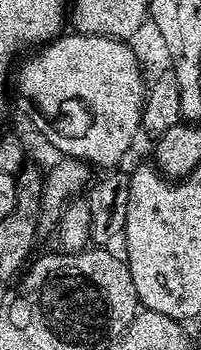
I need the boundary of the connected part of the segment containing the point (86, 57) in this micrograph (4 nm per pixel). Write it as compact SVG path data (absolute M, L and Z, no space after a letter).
M66 32L53 42L35 49L29 55L31 58L22 67L17 67L16 82L18 78L18 98L22 101L22 110L34 121L35 128L46 137L47 144L59 150L59 155L77 158L94 168L114 168L129 152L134 137L139 137L148 82L147 79L142 79L138 58L130 46L133 45L120 38Z

